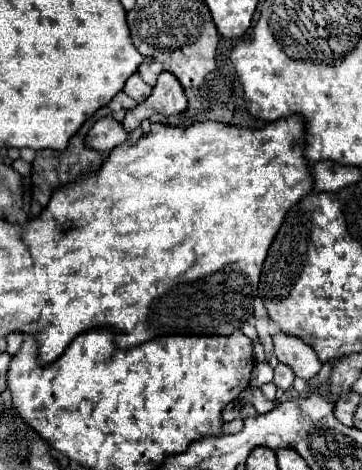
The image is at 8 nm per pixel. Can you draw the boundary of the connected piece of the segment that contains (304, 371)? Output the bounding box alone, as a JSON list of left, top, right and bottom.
[273,331,321,381]

